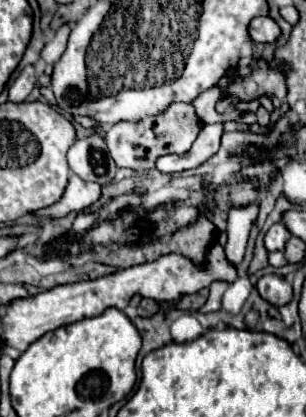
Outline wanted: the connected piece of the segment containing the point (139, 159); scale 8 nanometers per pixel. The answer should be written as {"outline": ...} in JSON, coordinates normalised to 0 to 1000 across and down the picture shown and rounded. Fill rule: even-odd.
{"outline":[[[559,247],[559,257],[533,266],[533,276],[363,300],[343,319],[343,338],[350,338],[350,353],[382,400],[422,400],[435,410],[467,410],[467,405],[500,405],[507,386],[526,372],[618,362],[650,314],[657,314],[657,290],[637,261],[618,247]]]}

